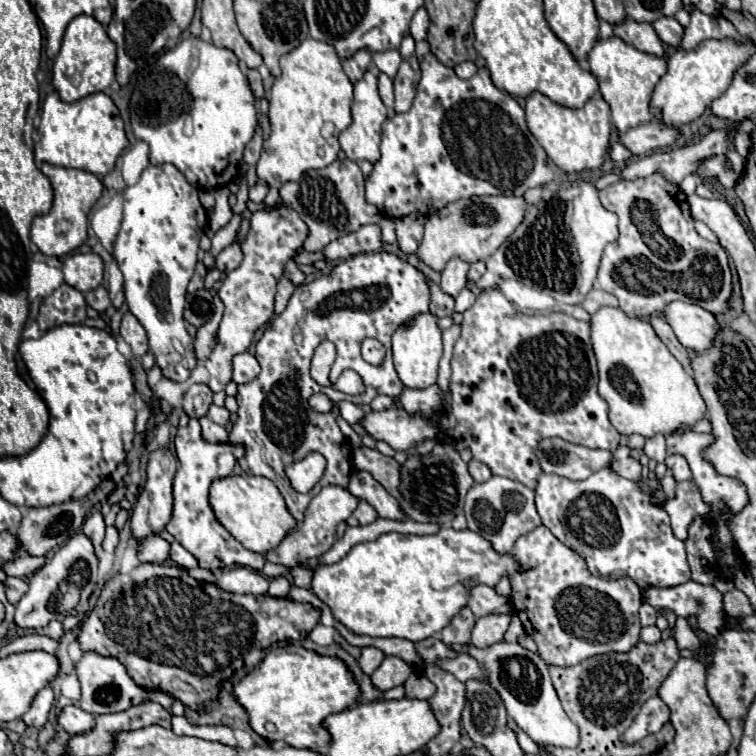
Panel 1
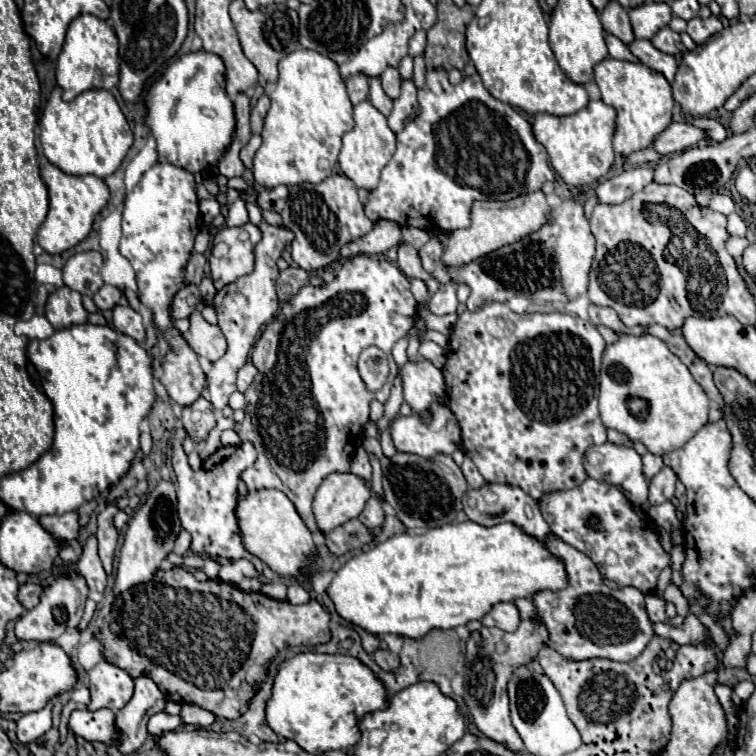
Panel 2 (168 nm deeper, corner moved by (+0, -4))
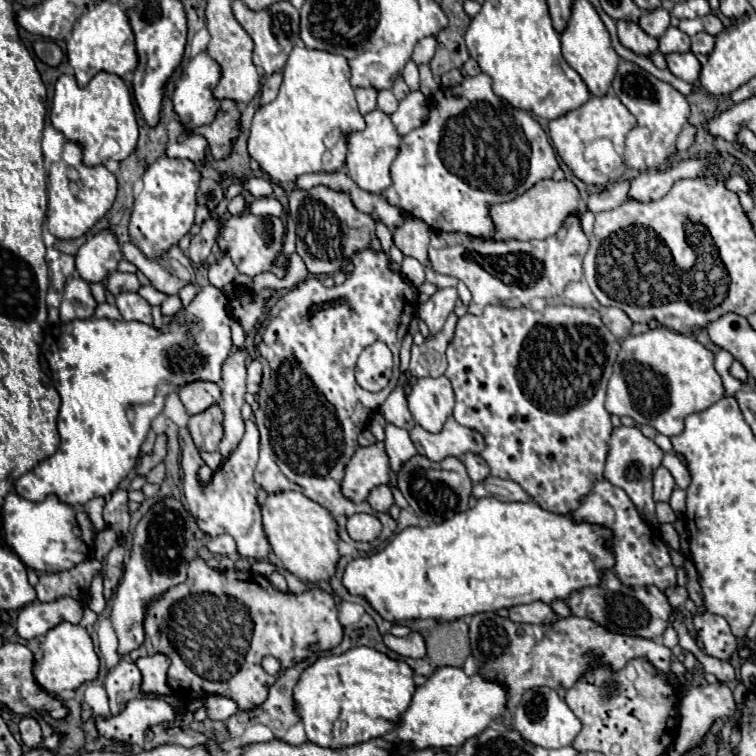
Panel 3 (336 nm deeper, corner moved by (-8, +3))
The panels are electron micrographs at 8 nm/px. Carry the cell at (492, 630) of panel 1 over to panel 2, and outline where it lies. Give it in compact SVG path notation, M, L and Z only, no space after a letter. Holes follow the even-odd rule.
M522 620L516 632L504 632L500 628L486 628L482 626L478 632L474 632L466 642L466 670L464 670L464 702L470 712L470 718L474 726L490 740L508 746L514 754L524 750L524 742L518 734L512 732L510 726L510 712L508 712L508 694L506 694L506 682L512 674L512 670L520 664L528 664L532 658L536 658L538 650L546 644L548 632L542 622L538 620Z

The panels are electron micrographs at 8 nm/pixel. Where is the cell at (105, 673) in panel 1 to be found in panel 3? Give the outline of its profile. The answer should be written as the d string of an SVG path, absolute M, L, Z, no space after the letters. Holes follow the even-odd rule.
M122 657L120 663L106 675L104 681L104 687L110 697L112 715L118 715L128 701L140 697L140 683L142 683L142 673L136 667L136 663Z

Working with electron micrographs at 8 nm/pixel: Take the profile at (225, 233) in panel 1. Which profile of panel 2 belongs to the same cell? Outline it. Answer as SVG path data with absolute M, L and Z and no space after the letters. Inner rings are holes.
M236 198L236 202L230 206L228 210L228 218L226 218L226 226L242 226L248 222L248 212L244 206L242 198Z

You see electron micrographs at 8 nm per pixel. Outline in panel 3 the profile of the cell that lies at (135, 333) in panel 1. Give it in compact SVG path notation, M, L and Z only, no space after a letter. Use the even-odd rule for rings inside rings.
M126 291L116 295L116 307L124 317L124 321L142 321L146 325L152 325L152 313L150 313L152 307L138 293Z

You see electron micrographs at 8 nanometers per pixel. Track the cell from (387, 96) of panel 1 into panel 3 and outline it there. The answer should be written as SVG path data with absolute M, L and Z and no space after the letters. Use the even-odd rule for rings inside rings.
M388 89L378 91L378 109L380 111L384 111L386 115L392 115L396 111L396 107L398 107L398 101L392 95L392 91L388 91Z

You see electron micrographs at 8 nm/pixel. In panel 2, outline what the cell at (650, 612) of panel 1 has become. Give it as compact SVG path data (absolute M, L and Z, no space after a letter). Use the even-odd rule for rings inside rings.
M648 594L646 596L646 612L648 612L648 618L652 622L664 622L666 620L666 614L664 614L664 600L654 596L654 594Z

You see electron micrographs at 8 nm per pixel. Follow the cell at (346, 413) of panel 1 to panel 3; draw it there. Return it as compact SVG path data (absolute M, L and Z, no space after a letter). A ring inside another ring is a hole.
M388 425L386 427L386 451L392 463L392 471L398 473L400 467L412 457L416 455L416 447L410 439L410 433L406 429L400 429L396 425Z

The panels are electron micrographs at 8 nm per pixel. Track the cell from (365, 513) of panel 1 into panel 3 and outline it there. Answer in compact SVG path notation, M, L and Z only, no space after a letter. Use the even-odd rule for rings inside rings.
M380 485L380 487L374 487L368 495L368 503L376 509L376 511L388 511L394 503L394 497L392 497L392 491L388 485Z

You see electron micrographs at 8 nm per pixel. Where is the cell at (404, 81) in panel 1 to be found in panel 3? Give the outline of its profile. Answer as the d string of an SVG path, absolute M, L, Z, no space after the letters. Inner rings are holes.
M412 91L408 93L408 97L404 97L396 109L396 113L390 115L396 131L400 135L406 135L408 131L424 125L424 121L428 119L428 101L420 91Z

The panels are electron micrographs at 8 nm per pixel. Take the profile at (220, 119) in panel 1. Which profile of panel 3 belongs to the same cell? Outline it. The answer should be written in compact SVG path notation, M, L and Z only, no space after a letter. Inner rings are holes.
M200 53L188 63L188 69L190 73L176 81L172 103L186 129L194 129L216 117L218 105L212 97L212 87L220 79L220 65L208 53Z

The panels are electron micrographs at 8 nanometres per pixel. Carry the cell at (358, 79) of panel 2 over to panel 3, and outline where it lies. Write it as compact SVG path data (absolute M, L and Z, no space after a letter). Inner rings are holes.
M372 87L368 89L356 89L356 101L358 101L358 109L362 115L370 113L376 109L376 91Z

